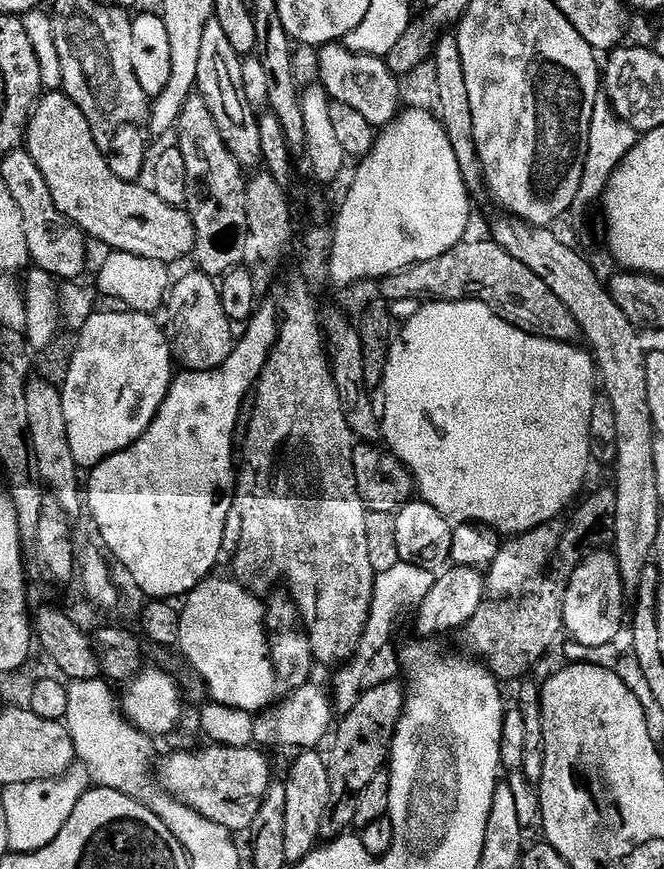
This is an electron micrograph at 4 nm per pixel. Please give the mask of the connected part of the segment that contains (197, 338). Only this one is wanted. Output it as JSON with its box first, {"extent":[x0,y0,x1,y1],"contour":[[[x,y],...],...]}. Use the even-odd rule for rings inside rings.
{"extent":[166,270,234,372],"contour":[[[192,270],[189,276],[182,277],[177,284],[175,281],[171,285],[170,295],[166,301],[167,312],[166,335],[169,344],[172,345],[175,363],[181,369],[190,372],[209,372],[212,368],[221,368],[226,362],[226,358],[230,358],[234,347],[234,335],[232,336],[234,325],[229,320],[226,310],[222,310],[222,298],[217,281],[209,273]]]}

